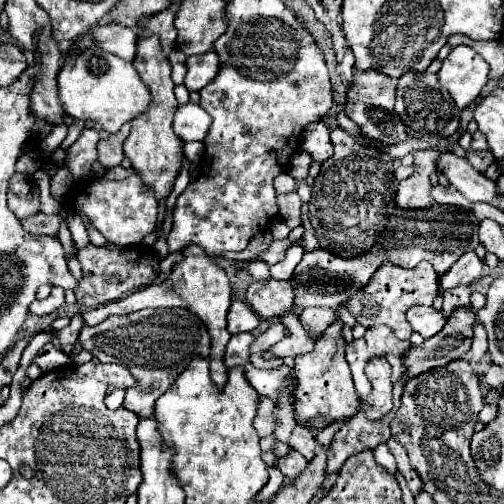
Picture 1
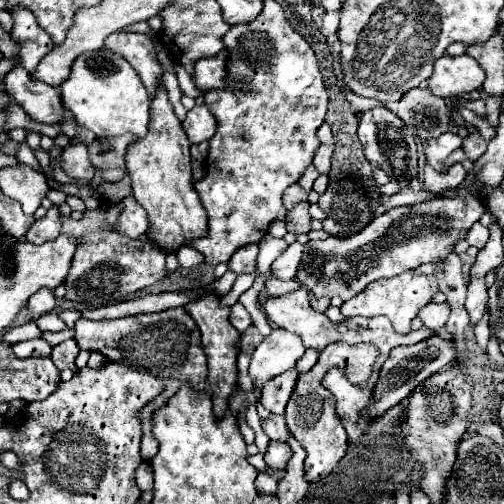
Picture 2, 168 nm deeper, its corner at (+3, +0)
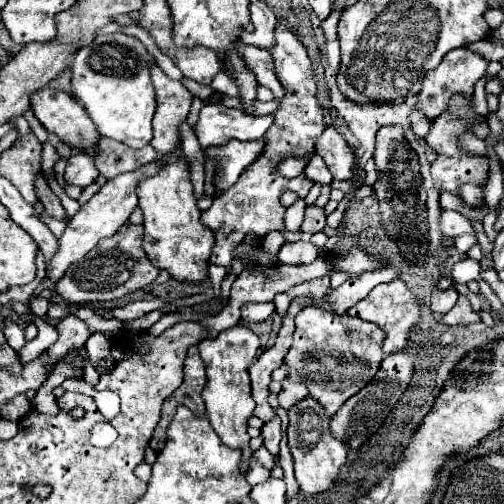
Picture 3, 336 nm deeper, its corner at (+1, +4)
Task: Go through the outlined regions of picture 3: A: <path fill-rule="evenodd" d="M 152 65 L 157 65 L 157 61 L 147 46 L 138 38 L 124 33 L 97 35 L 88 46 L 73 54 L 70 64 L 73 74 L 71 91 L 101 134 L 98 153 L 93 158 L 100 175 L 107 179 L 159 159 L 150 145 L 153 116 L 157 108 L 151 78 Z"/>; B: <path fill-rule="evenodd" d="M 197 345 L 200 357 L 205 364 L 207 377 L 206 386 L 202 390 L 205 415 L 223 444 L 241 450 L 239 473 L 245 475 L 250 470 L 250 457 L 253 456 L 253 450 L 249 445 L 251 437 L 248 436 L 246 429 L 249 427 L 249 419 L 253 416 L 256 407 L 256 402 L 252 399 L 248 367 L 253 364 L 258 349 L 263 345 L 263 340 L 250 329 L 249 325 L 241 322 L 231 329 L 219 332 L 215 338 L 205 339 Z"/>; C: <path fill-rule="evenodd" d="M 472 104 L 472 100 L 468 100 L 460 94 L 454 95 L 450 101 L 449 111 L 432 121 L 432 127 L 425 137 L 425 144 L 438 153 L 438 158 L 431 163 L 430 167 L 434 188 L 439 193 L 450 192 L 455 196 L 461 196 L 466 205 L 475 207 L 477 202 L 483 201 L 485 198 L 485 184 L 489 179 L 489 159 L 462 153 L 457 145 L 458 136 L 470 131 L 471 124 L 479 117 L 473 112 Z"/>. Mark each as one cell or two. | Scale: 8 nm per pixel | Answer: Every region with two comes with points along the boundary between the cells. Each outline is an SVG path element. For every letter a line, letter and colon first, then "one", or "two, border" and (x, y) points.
A: two, border (101, 137), (111, 137), (131, 148), (141, 148), (144, 145), (149, 145)
B: one
C: two, border (484, 185), (470, 182), (465, 183), (460, 188), (460, 195)

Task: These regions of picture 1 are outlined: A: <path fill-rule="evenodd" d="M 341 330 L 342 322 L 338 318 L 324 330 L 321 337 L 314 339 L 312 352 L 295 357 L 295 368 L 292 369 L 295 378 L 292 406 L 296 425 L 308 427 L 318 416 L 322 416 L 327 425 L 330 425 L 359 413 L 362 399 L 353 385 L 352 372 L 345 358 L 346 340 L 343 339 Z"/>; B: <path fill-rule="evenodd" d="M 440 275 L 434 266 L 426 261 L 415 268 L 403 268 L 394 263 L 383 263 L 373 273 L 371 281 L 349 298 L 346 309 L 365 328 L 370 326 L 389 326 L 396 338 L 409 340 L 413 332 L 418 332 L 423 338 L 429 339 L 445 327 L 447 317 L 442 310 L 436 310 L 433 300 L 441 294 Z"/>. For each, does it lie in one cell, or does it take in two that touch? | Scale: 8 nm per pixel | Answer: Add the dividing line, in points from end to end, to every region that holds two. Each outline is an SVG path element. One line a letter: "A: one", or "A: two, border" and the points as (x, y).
A: one
B: two, border (431, 305), (417, 304), (405, 313), (405, 319), (414, 331)

